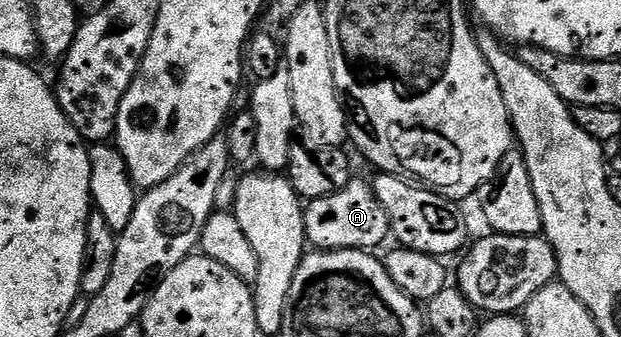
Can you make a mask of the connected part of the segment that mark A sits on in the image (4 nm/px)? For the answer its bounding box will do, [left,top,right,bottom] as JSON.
[304,179,391,251]

